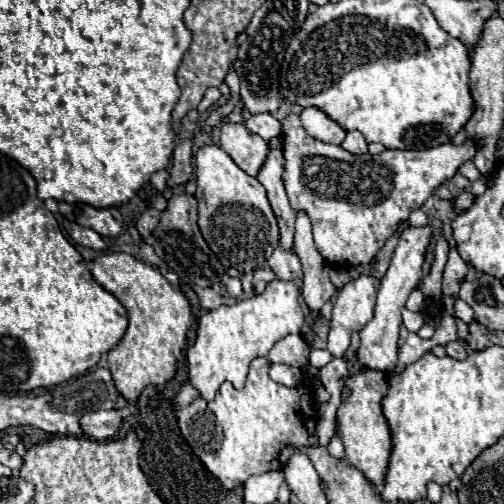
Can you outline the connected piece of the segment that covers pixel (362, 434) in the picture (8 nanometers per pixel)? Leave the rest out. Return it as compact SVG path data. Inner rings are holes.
M361 369L357 375L351 375L347 385L351 389L351 395L345 403L341 403L337 411L347 461L357 469L361 469L375 487L381 487L385 483L385 469L389 467L389 453L393 451L393 441L389 437L389 423L381 413L381 399L385 397L389 385L385 373L371 369Z

